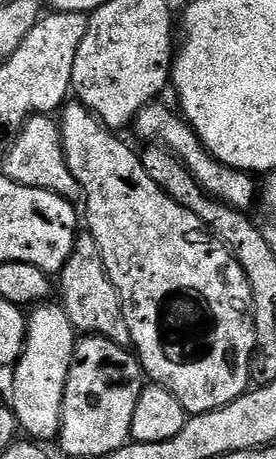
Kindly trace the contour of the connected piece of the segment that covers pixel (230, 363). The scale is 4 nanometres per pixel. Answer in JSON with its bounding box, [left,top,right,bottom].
[60,102,260,416]

